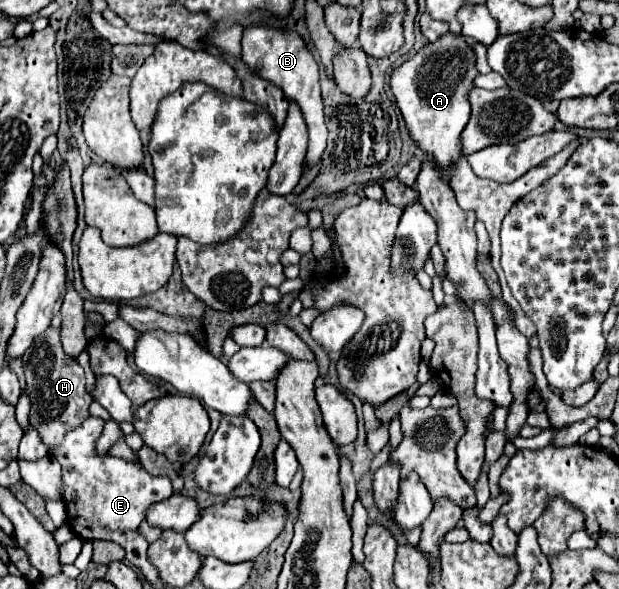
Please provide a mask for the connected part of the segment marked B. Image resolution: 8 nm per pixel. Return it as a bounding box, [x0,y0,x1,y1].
[241,25,327,165]

